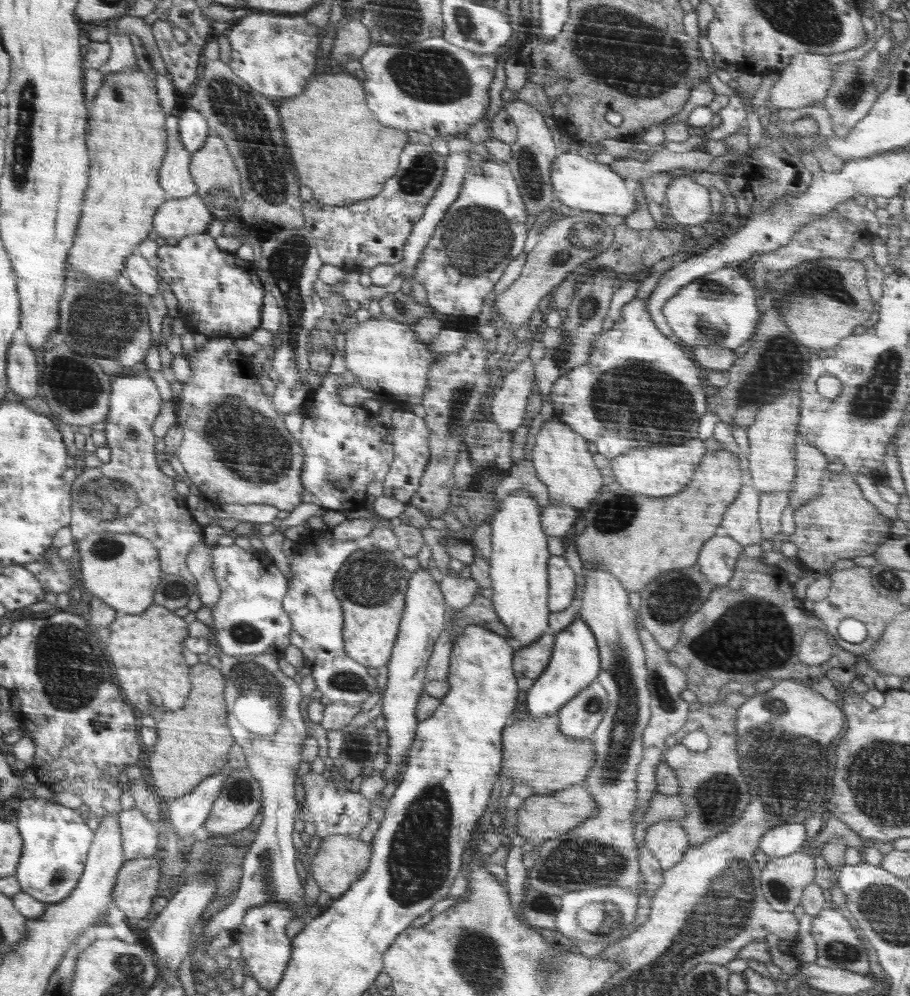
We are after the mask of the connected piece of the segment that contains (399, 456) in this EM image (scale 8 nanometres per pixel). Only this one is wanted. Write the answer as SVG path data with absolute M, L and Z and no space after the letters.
M398 409L392 413L391 420L393 426L391 436L394 439L395 462L392 464L387 479L383 481L383 495L407 504L411 496L421 486L424 472L431 462L431 429L427 428L424 417L416 416L416 414L404 409Z

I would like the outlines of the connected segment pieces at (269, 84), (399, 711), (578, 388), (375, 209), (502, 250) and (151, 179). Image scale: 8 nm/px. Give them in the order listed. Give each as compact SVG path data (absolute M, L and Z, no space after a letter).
M250 14L227 35L233 47L231 67L256 92L278 100L300 96L307 88L316 66L320 27L308 23L304 15Z
M422 567L411 574L405 592L407 610L404 611L398 642L395 643L388 663L388 681L385 693L382 696L384 730L389 738L388 748L385 750L387 765L382 771L382 776L387 782L395 780L395 776L399 774L401 764L409 756L409 748L414 743L414 730L418 730L416 728L416 718L414 718L414 712L417 711L416 700L422 694L424 676L427 676L426 664L430 662L435 644L445 629L444 614L446 614L446 606L444 606L443 594L439 584L434 579L434 574Z
M632 299L621 308L621 316L616 321L606 317L602 331L598 339L594 339L588 353L588 363L556 379L550 394L554 405L553 416L594 442L596 452L611 460L635 448L672 446L695 439L699 435L698 420L706 412L706 406L709 406L706 404L698 368L684 354L682 346L674 344L672 338L660 333L646 301Z
M409 142L400 155L400 172L396 172L396 176L388 180L388 188L384 188L380 196L340 206L324 205L319 200L310 199L303 208L306 217L304 228L313 234L323 264L332 264L348 274L363 268L370 270L383 264L397 267L404 259L406 244L414 232L415 223L422 218L435 192L442 186L442 172L445 172L444 160L440 154L436 154L424 143Z
M489 160L482 163L482 165L473 166L469 163L467 168L466 178L463 182L463 188L459 192L459 198L455 200L455 203L451 205L447 214L444 215L442 222L435 230L435 234L432 235L428 246L423 250L423 254L420 255L419 263L416 265L415 274L413 278L415 282L420 282L424 286L427 294L428 304L437 310L440 314L452 314L455 316L478 316L483 307L485 298L492 292L494 284L500 280L500 276L504 274L506 266L516 260L516 256L521 254L522 248L524 248L524 242L526 242L526 236L528 236L528 230L526 230L526 205L524 204L522 192L518 192L519 183L515 180L515 175L510 172L510 167L504 161Z
M146 66L138 70L113 72L112 74L105 75L102 88L98 91L94 102L88 103L87 107L89 112L92 112L92 124L90 124L88 132L88 144L90 152L92 152L92 184L90 184L90 190L88 190L88 196L86 196L86 202L84 202L84 218L82 218L80 232L78 232L78 238L76 238L76 248L72 248L70 264L76 270L86 272L88 276L92 276L94 279L118 279L120 275L126 273L127 260L138 252L137 248L140 244L148 240L150 234L154 232L155 216L158 214L160 207L163 207L170 199L167 189L161 184L161 172L169 151L169 134L168 130L166 130L166 120L168 120L169 114L166 114L164 108L162 108L162 100L160 100L158 88L154 80L148 76Z

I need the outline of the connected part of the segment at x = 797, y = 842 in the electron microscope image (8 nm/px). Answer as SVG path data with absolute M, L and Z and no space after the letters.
M782 824L763 836L759 851L778 858L804 850L809 841L803 824Z

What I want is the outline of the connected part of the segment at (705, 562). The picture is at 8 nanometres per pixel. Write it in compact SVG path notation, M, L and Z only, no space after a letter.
M714 535L700 552L697 567L716 587L725 585L733 575L734 565L743 553L743 546L731 536Z

